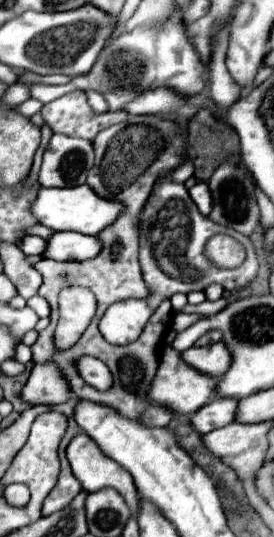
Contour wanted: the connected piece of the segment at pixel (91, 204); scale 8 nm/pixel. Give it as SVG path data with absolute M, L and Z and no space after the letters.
M88 185L68 187L68 189L42 187L38 191L38 197L32 201L30 211L38 219L40 225L46 225L52 231L78 231L84 235L96 235L98 231L108 227L112 221L116 221L116 217L122 211L122 205L100 199Z

